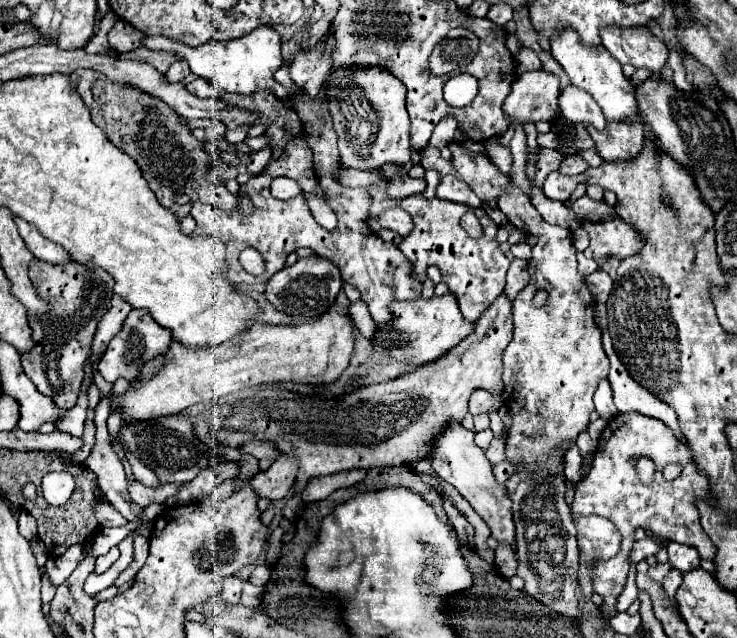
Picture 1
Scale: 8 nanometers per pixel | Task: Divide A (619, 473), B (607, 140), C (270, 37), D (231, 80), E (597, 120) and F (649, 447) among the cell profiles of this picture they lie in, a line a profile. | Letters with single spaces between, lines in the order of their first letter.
A F
B
C D
E

